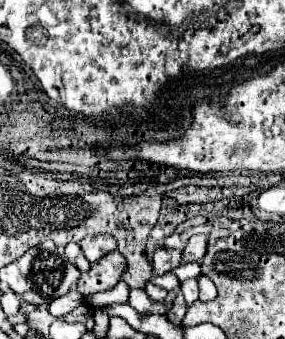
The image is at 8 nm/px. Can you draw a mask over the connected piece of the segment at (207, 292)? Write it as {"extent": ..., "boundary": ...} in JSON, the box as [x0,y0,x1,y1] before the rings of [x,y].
{"extent":[198,276,216,302],"boundary":[[[198,276],[198,282],[200,282],[200,300],[202,302],[208,302],[208,300],[214,300],[216,298],[216,288],[210,280],[206,280],[206,276]]]}

